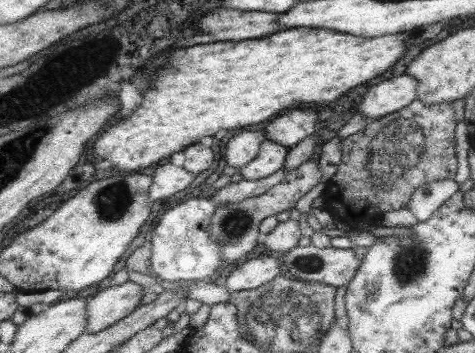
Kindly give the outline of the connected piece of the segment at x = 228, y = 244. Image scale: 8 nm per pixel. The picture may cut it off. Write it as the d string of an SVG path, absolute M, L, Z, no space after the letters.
M319 160L306 161L298 168L288 171L280 183L269 188L264 194L245 198L241 202L216 206L216 213L209 221L209 234L216 240L217 246L224 251L226 264L236 262L247 256L259 244L260 225L266 218L281 212L290 211L297 202L316 184L321 184L322 172L319 169Z

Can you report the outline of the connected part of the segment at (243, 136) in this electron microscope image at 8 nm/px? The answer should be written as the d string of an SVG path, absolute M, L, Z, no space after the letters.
M262 128L234 134L226 146L227 165L232 168L248 165L258 156L264 140L266 140L266 134Z

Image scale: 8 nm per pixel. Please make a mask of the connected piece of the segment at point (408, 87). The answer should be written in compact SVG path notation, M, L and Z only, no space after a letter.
M404 71L396 73L391 79L370 87L358 105L358 111L372 119L397 113L418 100L419 86L421 84L413 75Z

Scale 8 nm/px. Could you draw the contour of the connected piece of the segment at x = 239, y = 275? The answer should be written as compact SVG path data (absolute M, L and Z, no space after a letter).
M262 256L251 259L237 268L228 276L225 290L234 293L249 289L256 289L268 284L284 273L284 268L276 258Z

